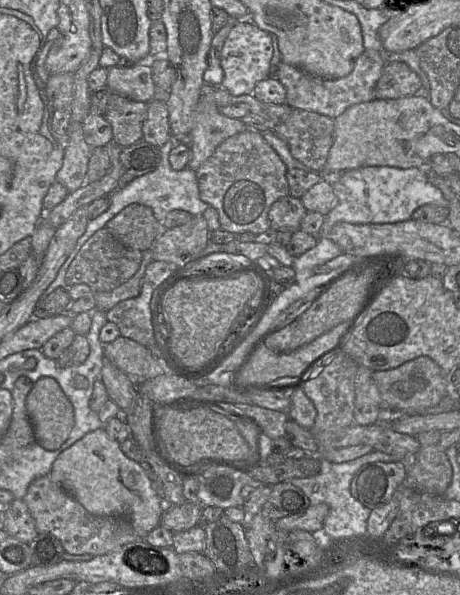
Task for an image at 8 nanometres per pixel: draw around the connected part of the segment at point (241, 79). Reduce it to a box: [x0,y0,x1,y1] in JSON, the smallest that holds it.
[220,22,273,95]

